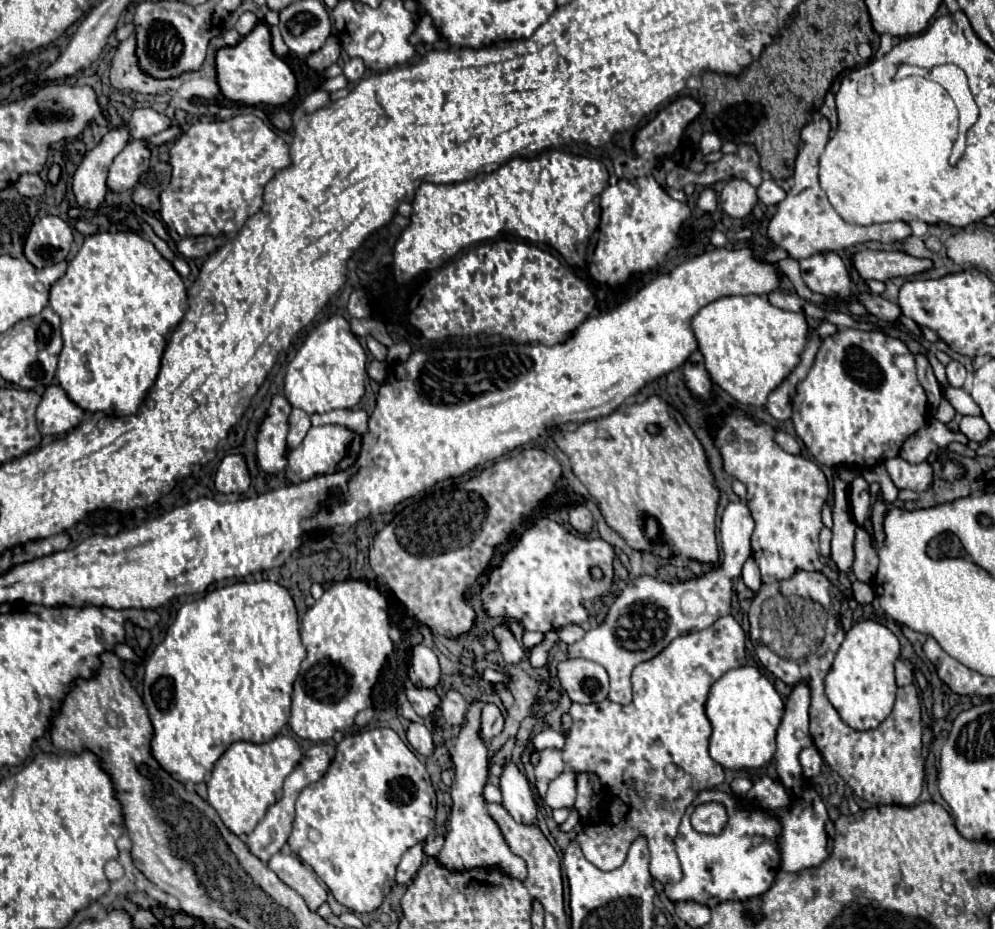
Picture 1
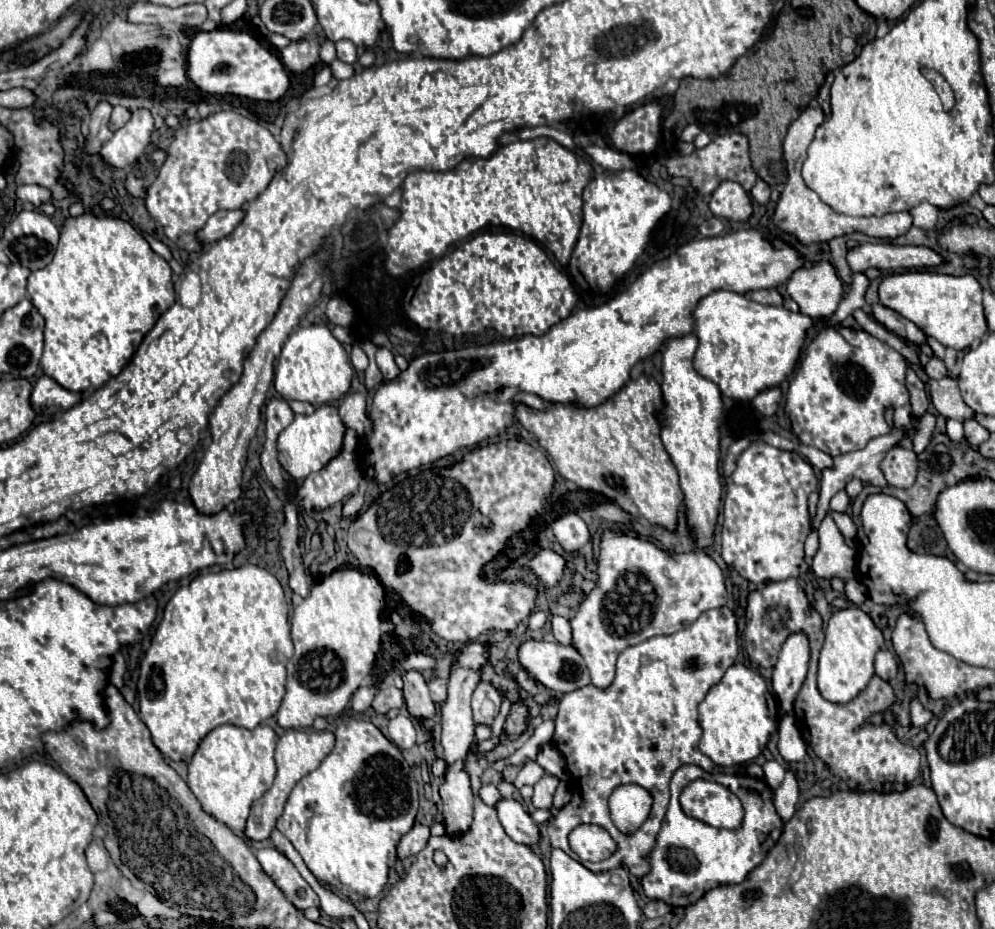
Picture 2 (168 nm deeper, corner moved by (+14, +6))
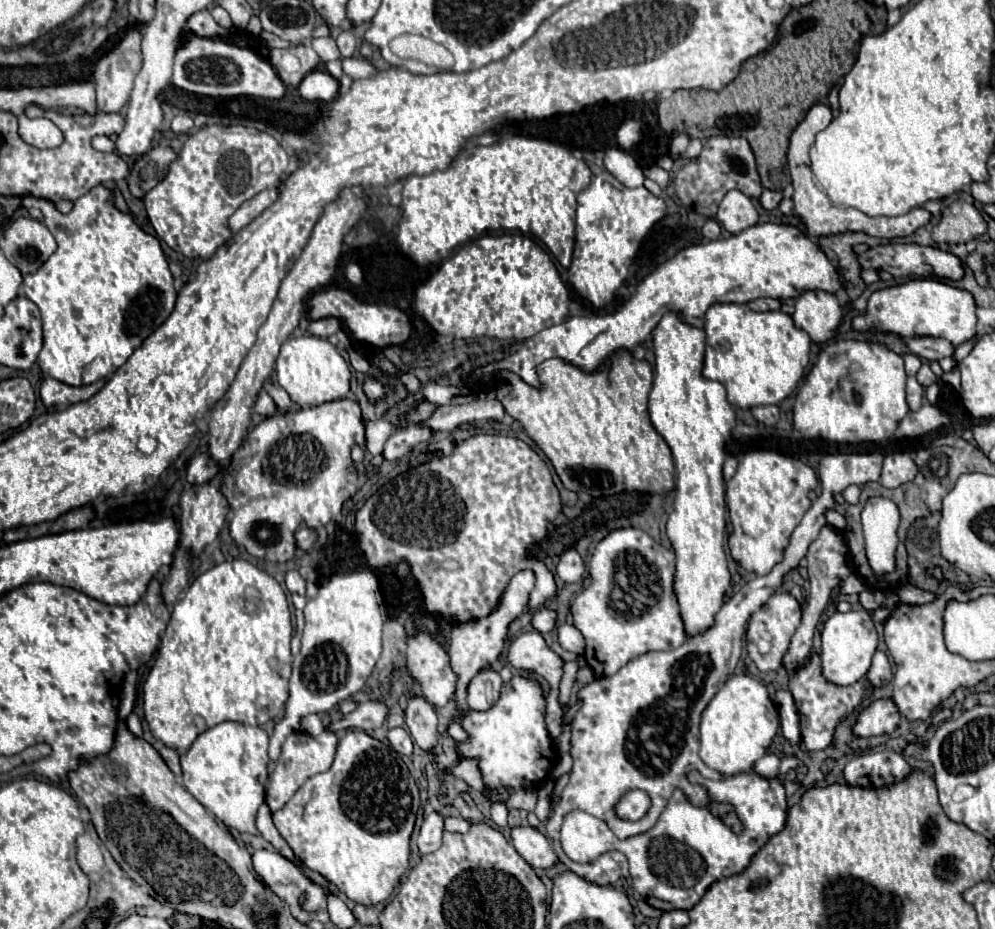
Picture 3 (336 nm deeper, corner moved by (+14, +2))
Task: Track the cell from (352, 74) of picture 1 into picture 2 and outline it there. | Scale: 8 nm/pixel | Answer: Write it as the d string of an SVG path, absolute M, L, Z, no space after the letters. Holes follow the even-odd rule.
M338 40L338 42L336 42L336 52L338 52L338 58L340 58L342 62L346 62L346 64L354 64L356 58L358 58L356 46L354 46L354 42L350 42L350 40Z

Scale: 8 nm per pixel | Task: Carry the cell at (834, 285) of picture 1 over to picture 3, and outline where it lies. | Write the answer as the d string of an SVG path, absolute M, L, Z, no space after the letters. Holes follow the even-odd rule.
M806 290L796 298L794 324L810 334L818 344L830 340L840 326L842 308L834 294L824 290Z

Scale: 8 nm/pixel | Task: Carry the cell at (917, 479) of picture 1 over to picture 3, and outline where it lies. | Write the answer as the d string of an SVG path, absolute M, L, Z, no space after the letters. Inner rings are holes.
M892 452L892 454L888 454L884 458L880 484L886 486L886 488L898 488L898 486L902 486L906 482L912 482L916 474L918 474L918 468L916 468L910 454Z

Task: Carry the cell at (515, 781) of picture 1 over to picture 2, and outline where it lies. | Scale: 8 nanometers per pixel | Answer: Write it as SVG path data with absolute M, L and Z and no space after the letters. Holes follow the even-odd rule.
M502 798L496 804L496 810L498 810L498 818L500 818L502 828L506 830L506 834L514 842L524 844L524 846L534 846L540 842L538 826L530 818L530 814L522 808L522 804Z

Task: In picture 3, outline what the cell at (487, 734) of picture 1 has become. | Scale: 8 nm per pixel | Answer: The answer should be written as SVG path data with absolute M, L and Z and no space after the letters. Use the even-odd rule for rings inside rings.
M482 670L468 686L468 706L478 712L490 710L500 696L502 680L492 670Z

